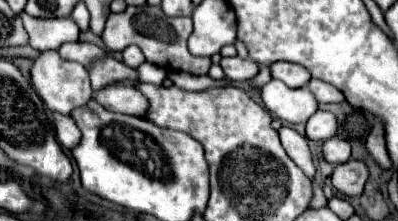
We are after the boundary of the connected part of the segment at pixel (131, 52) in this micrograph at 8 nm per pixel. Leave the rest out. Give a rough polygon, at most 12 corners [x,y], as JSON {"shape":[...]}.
{"shape":[[136,45],[122,51],[122,61],[128,67],[138,67],[144,61]]}

